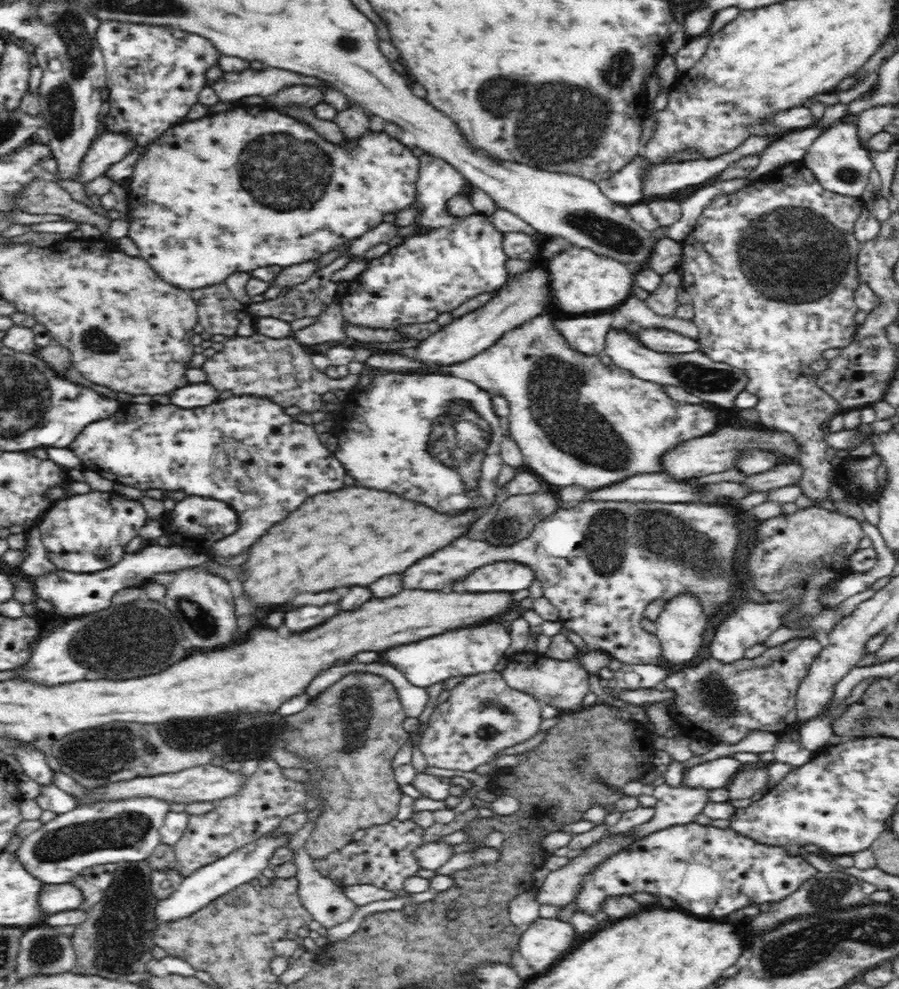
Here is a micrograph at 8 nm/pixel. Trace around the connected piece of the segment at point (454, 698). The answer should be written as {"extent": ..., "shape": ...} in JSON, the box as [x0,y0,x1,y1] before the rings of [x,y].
{"extent":[419,671,542,773],"shape":[[[500,671],[464,677],[452,688],[446,702],[436,704],[428,728],[421,735],[419,749],[428,769],[440,773],[472,772],[478,766],[495,763],[504,748],[518,746],[540,730],[542,705],[535,696],[510,688]]]}

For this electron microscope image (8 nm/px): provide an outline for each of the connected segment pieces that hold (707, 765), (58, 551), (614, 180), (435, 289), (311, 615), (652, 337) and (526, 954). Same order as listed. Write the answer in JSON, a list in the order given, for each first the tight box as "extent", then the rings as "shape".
[{"extent":[680,756,742,791],"shape":[[[731,756],[708,760],[696,766],[683,765],[680,785],[692,790],[708,791],[727,787],[731,778],[742,768],[742,763]]]},{"extent":[38,491,150,574],"shape":[[[90,491],[74,495],[52,506],[42,518],[38,530],[47,557],[57,569],[92,574],[123,560],[126,544],[146,526],[150,514],[140,500],[128,500],[120,494]]]},{"extent":[599,155,648,204],"shape":[[[639,155],[616,172],[610,178],[602,180],[599,183],[600,189],[610,200],[618,204],[638,204],[644,202],[641,195],[642,170],[648,166],[647,160]]]},{"extent":[340,153,509,329],"shape":[[[424,153],[420,156],[420,164],[421,174],[416,183],[418,200],[412,206],[419,210],[415,223],[423,229],[416,234],[404,237],[402,244],[370,260],[366,270],[348,281],[346,292],[340,298],[343,321],[384,329],[397,329],[405,324],[432,322],[440,314],[448,314],[456,310],[470,298],[499,289],[509,275],[506,269],[508,255],[504,251],[504,235],[492,226],[488,216],[476,211],[464,218],[454,218],[448,212],[447,202],[456,195],[468,194],[472,188],[470,182],[450,161],[442,157]]]},{"extent":[284,604,338,634],"shape":[[[326,604],[326,606],[300,606],[290,612],[286,612],[284,628],[290,634],[302,634],[308,630],[314,630],[316,626],[322,626],[330,618],[338,614],[338,606]]]},{"extent":[635,328,702,353],"shape":[[[655,328],[635,329],[638,339],[644,338],[644,345],[658,352],[671,353],[692,353],[701,352],[702,343],[698,339],[678,334],[677,332],[670,332],[669,330],[656,330]]]},{"extent":[516,917,584,972],"shape":[[[540,917],[525,927],[516,947],[534,970],[544,972],[584,942],[584,936],[570,922]]]}]

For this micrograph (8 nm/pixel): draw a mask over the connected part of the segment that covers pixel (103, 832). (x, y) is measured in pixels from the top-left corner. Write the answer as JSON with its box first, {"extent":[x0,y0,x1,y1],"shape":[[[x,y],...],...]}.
{"extent":[16,796,170,884],"shape":[[[134,796],[81,804],[62,813],[22,840],[16,855],[32,875],[46,884],[72,882],[80,872],[93,866],[142,862],[161,843],[160,828],[170,812],[170,802],[156,796]]]}

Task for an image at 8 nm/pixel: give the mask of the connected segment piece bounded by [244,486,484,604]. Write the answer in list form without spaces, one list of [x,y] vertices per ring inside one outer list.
[[[346,486],[336,492],[316,494],[300,506],[300,512],[292,514],[290,520],[276,524],[264,540],[252,546],[252,556],[246,562],[248,580],[244,590],[254,596],[258,604],[280,604],[304,592],[322,592],[338,586],[368,586],[384,576],[404,572],[416,560],[466,536],[472,524],[480,520],[482,512],[482,508],[466,508],[460,514],[440,514],[432,506],[366,486]]]

